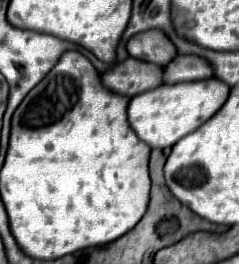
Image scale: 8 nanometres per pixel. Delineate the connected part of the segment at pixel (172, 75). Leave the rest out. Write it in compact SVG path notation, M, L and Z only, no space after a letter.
M177 56L163 68L163 84L195 82L211 78L209 64L199 56Z

